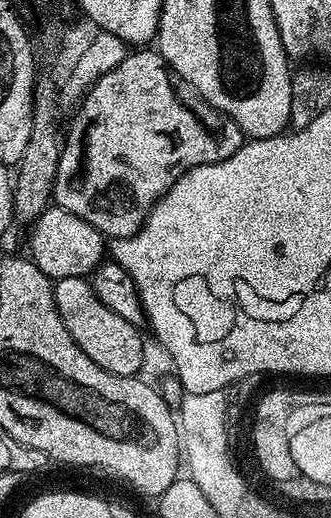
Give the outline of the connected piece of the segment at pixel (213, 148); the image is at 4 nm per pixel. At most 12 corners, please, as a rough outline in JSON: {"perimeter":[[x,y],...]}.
{"perimeter":[[151,47],[93,83],[53,201],[131,237],[241,127]]}

